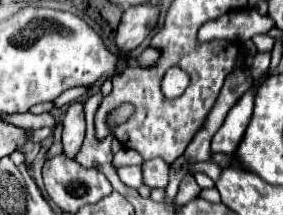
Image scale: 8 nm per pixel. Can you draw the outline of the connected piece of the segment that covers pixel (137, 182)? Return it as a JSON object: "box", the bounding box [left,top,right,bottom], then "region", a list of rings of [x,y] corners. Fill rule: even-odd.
{"box":[118,167,144,187],"region":[[[120,167],[118,169],[120,179],[124,185],[128,187],[142,187],[144,185],[144,177],[142,177],[142,167]]]}

